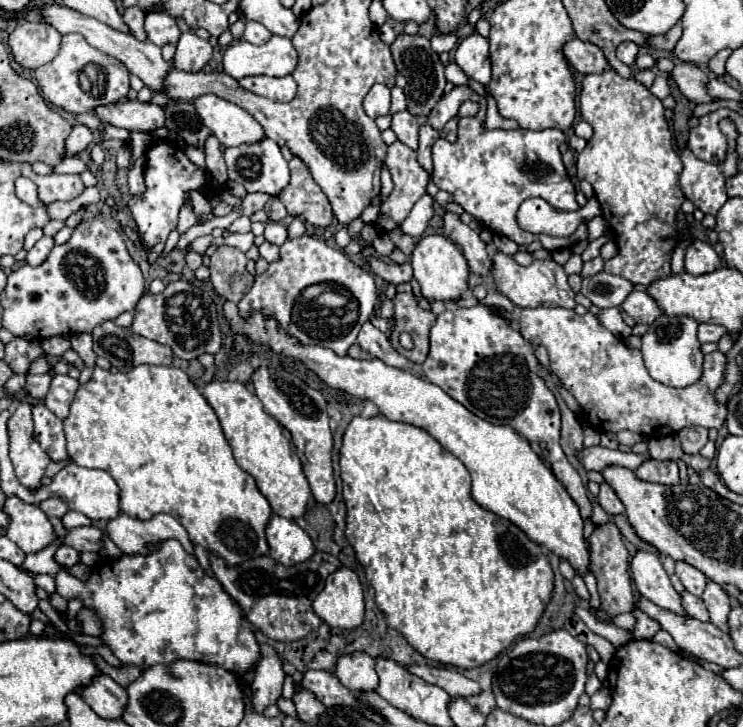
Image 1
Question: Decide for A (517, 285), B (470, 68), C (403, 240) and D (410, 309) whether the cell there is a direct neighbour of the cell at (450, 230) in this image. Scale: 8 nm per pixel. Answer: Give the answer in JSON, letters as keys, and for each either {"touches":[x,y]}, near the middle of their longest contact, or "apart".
{"A":{"touches":[490,267]},"B":"apart","C":"apart","D":"apart"}

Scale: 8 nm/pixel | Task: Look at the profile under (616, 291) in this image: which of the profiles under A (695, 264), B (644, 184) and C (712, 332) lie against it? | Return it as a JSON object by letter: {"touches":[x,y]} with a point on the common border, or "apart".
{"A":"apart","B":{"touches":[619,275]},"C":"apart"}

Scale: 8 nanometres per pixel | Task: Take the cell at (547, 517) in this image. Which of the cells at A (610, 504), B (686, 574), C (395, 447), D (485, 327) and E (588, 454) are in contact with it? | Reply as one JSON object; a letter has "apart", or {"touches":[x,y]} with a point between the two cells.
{"A":"apart","B":"apart","C":{"touches":[470,478]},"D":{"touches":[472,411]},"E":"apart"}

